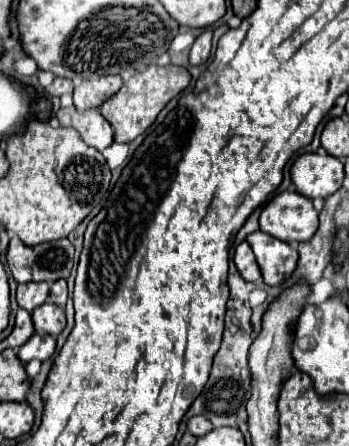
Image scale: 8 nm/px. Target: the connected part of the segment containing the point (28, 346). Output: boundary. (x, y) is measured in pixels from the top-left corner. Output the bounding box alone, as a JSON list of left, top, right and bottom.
[18,332,56,364]

